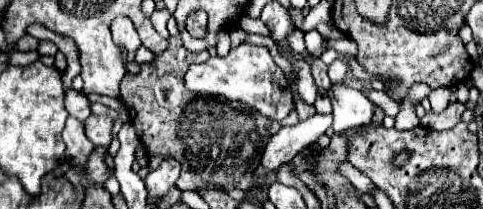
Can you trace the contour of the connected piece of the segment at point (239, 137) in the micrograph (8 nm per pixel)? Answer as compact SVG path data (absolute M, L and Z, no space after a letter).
M170 36L168 48L162 54L156 54L148 66L140 64L138 74L126 74L122 78L122 100L130 112L138 138L148 146L150 172L158 168L166 154L170 154L182 164L182 174L178 178L180 190L250 190L254 186L256 168L262 162L264 148L270 136L280 130L280 122L258 114L254 108L242 102L226 98L204 100L198 94L186 90L184 74L188 66L206 60L208 52L190 54L182 48L180 36Z

